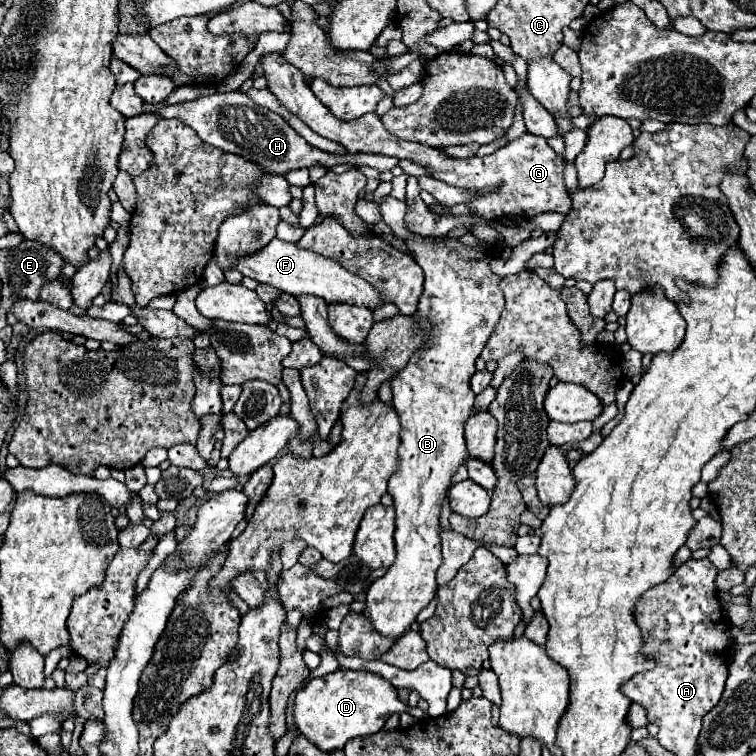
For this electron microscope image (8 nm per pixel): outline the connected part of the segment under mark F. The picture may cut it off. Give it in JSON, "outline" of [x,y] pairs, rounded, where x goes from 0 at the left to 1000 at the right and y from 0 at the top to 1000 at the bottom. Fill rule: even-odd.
{"outline":[[[368,313],[360,316],[347,332],[341,332],[341,337],[331,337],[331,343],[320,343],[320,348],[315,348],[312,356],[325,366],[339,369],[341,374],[354,374],[384,390],[410,388],[426,393],[431,401],[466,401],[474,406],[487,406],[492,411],[508,403],[505,390],[479,366],[458,358],[452,351],[447,351],[434,340],[399,329],[389,321],[378,321]]]}

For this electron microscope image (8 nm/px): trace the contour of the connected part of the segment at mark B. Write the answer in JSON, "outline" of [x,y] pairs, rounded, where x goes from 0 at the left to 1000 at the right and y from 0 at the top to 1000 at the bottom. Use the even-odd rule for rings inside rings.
{"outline":[[[590,313],[585,324],[571,324],[566,319],[558,321],[537,321],[545,332],[548,345],[561,358],[561,385],[556,390],[553,409],[548,414],[556,435],[556,425],[566,430],[566,451],[563,456],[550,462],[545,472],[540,475],[537,485],[526,491],[516,504],[519,525],[521,525],[521,541],[532,560],[532,586],[526,591],[526,620],[513,634],[513,652],[521,657],[521,673],[524,673],[524,742],[511,755],[508,763],[497,766],[484,787],[484,806],[479,813],[489,819],[492,829],[516,845],[526,845],[534,840],[542,827],[550,821],[553,811],[574,792],[579,771],[577,771],[577,755],[585,747],[582,734],[582,665],[590,655],[590,647],[595,642],[598,626],[606,620],[606,615],[616,607],[616,586],[614,586],[614,560],[624,549],[627,538],[627,517],[622,515],[622,501],[630,493],[627,478],[635,472],[635,464],[640,462],[664,409],[667,409],[667,393],[659,380],[661,369],[653,364],[646,353],[646,345],[651,337],[632,332],[627,327],[611,324],[606,316]]]}

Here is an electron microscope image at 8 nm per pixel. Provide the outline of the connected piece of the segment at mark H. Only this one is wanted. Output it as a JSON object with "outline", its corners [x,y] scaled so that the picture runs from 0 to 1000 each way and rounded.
{"outline":[[[307,120],[307,123],[283,123],[265,128],[259,134],[246,134],[246,136],[233,136],[233,139],[217,139],[217,142],[204,142],[193,139],[196,149],[204,149],[209,155],[220,157],[235,157],[243,165],[254,168],[267,187],[275,192],[283,192],[299,202],[312,202],[333,216],[347,218],[357,229],[381,229],[386,224],[397,221],[410,221],[410,218],[431,218],[442,221],[450,216],[463,216],[463,218],[487,218],[500,224],[503,229],[516,226],[521,218],[526,218],[524,208],[511,208],[511,205],[484,205],[484,202],[471,202],[471,205],[439,205],[431,200],[423,200],[402,187],[368,149],[339,139],[325,128],[320,120]]]}

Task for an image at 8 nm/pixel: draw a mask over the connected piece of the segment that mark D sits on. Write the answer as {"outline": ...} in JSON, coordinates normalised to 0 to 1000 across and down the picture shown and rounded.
{"outline":[[[447,885],[429,896],[418,896],[392,917],[389,962],[413,980],[423,993],[455,991],[460,978],[500,970],[519,943],[537,940],[524,911],[497,890]]]}

